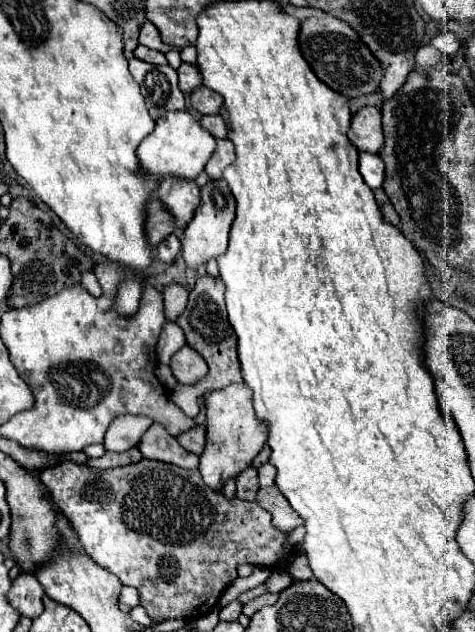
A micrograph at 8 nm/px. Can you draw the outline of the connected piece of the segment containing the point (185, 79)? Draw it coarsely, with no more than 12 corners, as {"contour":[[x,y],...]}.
{"contour":[[181,64],[179,88],[191,94],[201,86],[201,74],[197,66]]}

